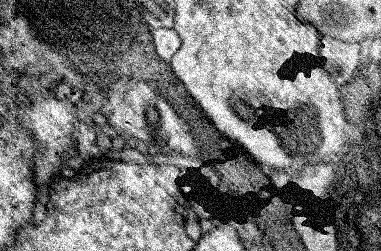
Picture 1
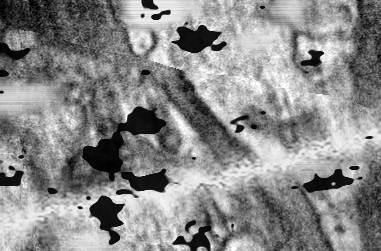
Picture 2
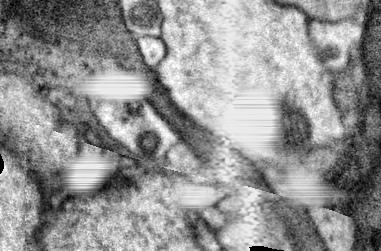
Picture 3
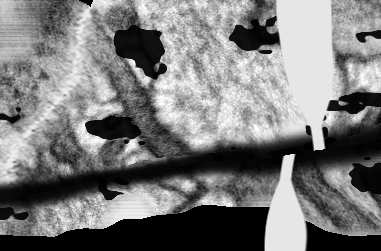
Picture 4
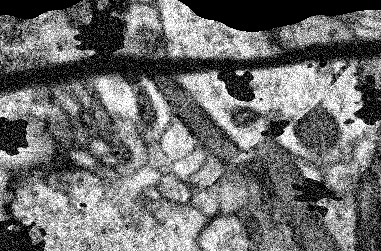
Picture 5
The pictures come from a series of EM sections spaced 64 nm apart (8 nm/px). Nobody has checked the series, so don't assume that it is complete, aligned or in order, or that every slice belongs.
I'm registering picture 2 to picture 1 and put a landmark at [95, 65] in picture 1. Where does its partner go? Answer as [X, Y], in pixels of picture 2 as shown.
[105, 70]

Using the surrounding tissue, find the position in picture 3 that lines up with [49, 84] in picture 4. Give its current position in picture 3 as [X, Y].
[61, 49]

